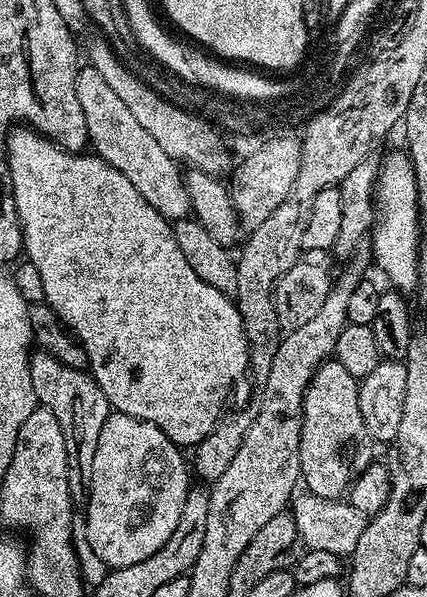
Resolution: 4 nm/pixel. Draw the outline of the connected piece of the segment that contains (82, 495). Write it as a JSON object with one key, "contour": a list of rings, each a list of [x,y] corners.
{"contour":[[[33,352],[29,369],[30,383],[34,387],[37,402],[49,409],[54,419],[58,419],[58,427],[62,427],[62,439],[66,439],[68,486],[73,506],[87,506],[88,492],[92,486],[94,451],[98,451],[98,435],[102,435],[102,427],[110,412],[106,395],[84,369],[63,365],[46,352]]]}

